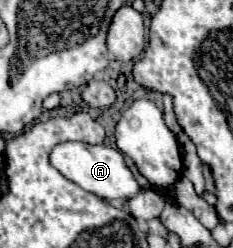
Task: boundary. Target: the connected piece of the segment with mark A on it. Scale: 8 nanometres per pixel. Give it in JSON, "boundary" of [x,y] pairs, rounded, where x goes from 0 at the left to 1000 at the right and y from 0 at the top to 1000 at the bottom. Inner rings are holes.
{"boundary":[[[288,573],[288,581],[253,581],[227,597],[219,613],[219,661],[305,734],[339,742],[356,766],[399,774],[433,798],[459,806],[562,806],[571,790],[597,782],[605,750],[588,742],[571,694],[545,677],[536,637],[511,605],[468,597],[468,589],[391,589],[391,581],[356,581],[356,573]]]}

